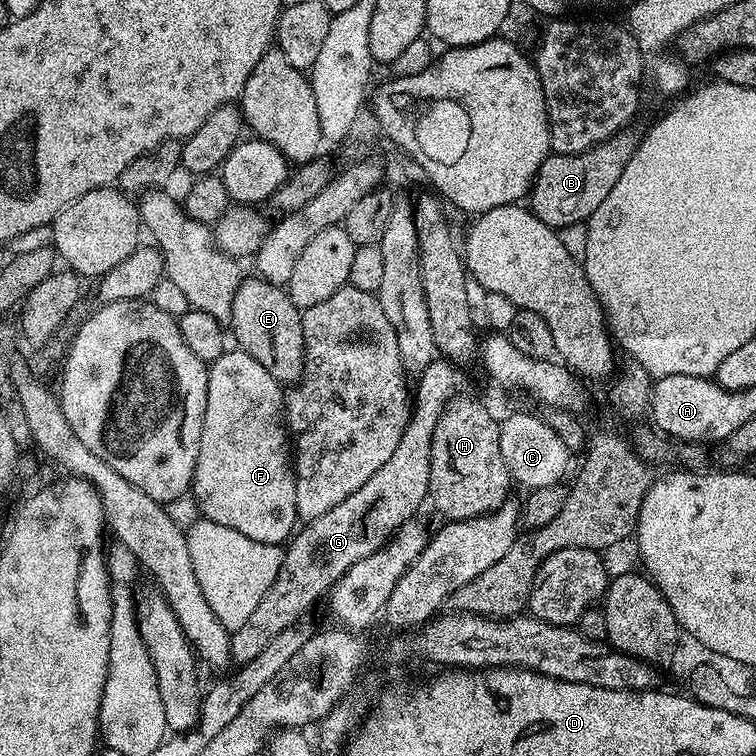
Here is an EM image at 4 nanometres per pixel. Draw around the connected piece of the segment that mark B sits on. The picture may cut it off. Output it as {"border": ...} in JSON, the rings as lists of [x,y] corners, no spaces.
{"border":[[[630,131],[616,132],[608,140],[572,156],[549,154],[532,180],[530,211],[546,226],[557,230],[587,222],[594,210],[606,202],[606,194],[614,190],[614,182],[622,178],[622,170],[626,170],[626,162],[634,154],[638,136]]]}

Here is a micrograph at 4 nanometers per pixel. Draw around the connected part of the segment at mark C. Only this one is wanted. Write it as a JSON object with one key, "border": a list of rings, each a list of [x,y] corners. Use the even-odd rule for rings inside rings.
{"border":[[[512,412],[505,420],[499,421],[502,462],[506,462],[508,475],[524,487],[531,490],[551,484],[559,484],[568,472],[570,450],[566,442],[550,425],[547,419],[531,416],[528,412]]]}

